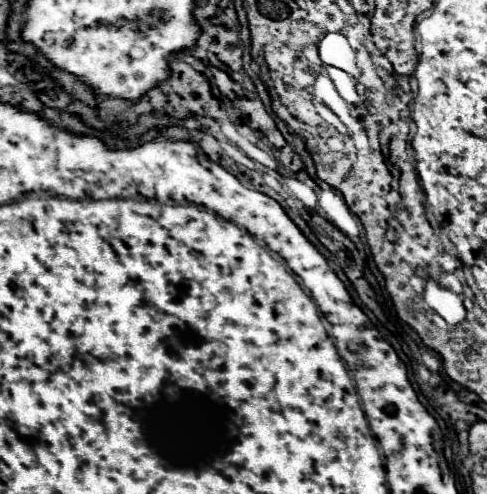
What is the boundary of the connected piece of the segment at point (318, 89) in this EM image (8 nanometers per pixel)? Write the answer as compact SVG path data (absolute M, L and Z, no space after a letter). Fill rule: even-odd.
M323 64L323 73L321 72L318 74L315 83L311 88L313 97L316 100L321 99L323 104L325 104L338 117L351 117L349 108L346 107L346 102L337 93L325 66L327 65ZM339 110L346 110L346 112L341 116L342 114Z

